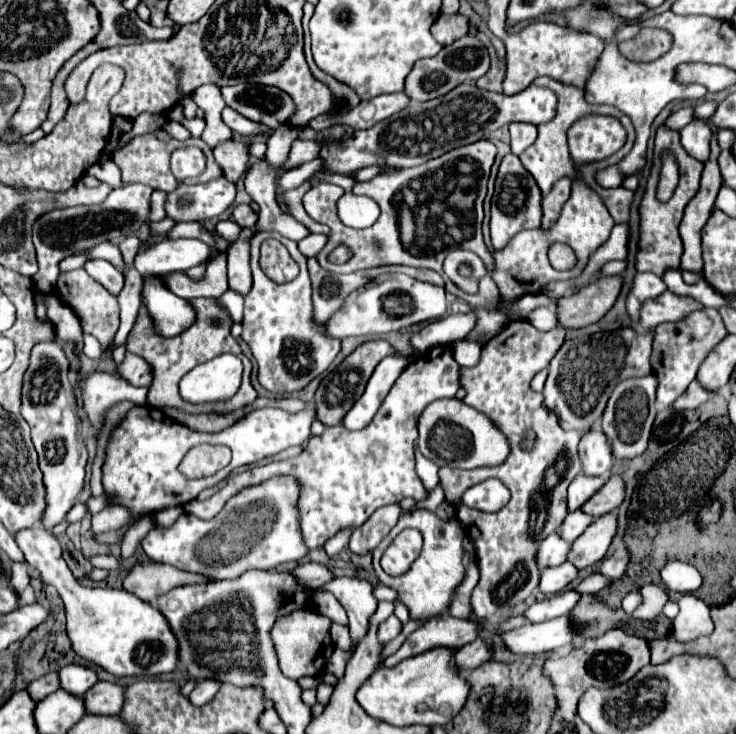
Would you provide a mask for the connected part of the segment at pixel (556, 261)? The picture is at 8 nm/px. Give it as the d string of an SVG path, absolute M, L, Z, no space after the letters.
M551 243L547 255L549 255L549 263L559 271L565 271L575 265L575 253L571 253L571 247L567 247L567 245Z

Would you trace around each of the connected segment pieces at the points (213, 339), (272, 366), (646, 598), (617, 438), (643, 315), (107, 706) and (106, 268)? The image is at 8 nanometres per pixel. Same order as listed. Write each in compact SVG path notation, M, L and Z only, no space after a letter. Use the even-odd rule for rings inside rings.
M193 299L191 305L195 307L197 311L197 321L193 323L193 327L185 333L181 333L179 337L173 337L173 339L163 339L163 337L157 337L153 333L153 322L150 315L147 315L145 307L141 305L141 311L139 311L139 317L137 317L137 323L133 327L133 331L129 333L129 339L127 339L127 351L143 357L149 365L151 365L151 371L153 371L153 381L151 381L151 387L149 387L149 405L151 407L175 407L175 389L179 385L179 379L189 373L193 367L197 367L199 363L205 363L221 353L233 353L237 355L241 361L243 361L243 383L241 383L241 407L249 405L255 397L257 397L257 391L253 389L249 377L251 377L251 361L241 353L241 347L239 343L231 337L229 333L229 327L231 327L231 317L227 315L227 311L223 307L219 307L215 303L215 299Z
M257 233L251 241L251 271L253 271L253 287L245 295L245 313L243 313L243 333L241 339L249 345L251 353L259 365L259 383L275 393L293 393L303 389L311 379L321 375L335 355L341 349L339 339L331 339L323 335L323 325L313 321L313 303L311 303L311 279L307 273L307 257L301 255L295 241L281 237L279 233ZM265 239L281 241L295 263L299 265L297 279L277 285L271 281L259 267L259 245Z
M645 585L645 587L641 587L641 597L643 597L641 605L633 611L635 619L653 621L657 615L661 615L663 605L667 603L667 593L661 587Z
M649 373L639 379L625 379L623 383L617 383L615 391L611 393L611 399L607 401L601 429L609 437L613 445L613 455L617 459L633 459L635 455L641 455L647 449L651 425L655 419L655 391L657 391L657 377L655 373Z
M665 291L663 295L659 295L655 299L643 301L643 305L639 309L637 329L649 331L649 329L655 329L659 323L685 319L689 313L693 313L697 309L701 309L699 301L695 301L691 297L679 297L679 295L673 295L671 291Z
M97 681L85 695L83 703L91 715L119 715L123 707L125 687L107 681Z
M95 259L95 261L87 261L85 263L85 271L95 279L99 281L111 295L119 295L121 289L123 289L123 273L109 261L103 261L103 259Z

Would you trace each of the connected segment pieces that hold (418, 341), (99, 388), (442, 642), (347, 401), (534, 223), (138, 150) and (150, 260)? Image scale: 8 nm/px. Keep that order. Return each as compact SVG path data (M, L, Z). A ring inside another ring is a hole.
M451 313L451 315L447 315L447 317L439 319L439 321L429 323L423 331L413 335L411 343L413 343L415 349L425 353L431 347L451 345L451 343L455 343L459 339L465 339L473 325L475 325L475 315Z
M97 371L89 377L79 375L77 381L83 387L85 411L89 415L89 421L93 423L95 431L101 429L103 415L111 405L115 405L123 399L147 399L145 387L131 387L131 383L127 383L119 375Z
M449 613L435 615L435 619L427 619L417 631L413 631L397 653L387 657L387 667L395 667L403 659L421 655L435 647L461 649L463 645L471 643L477 635L479 635L479 625L475 621L455 619Z
M365 341L361 343L349 357L345 357L319 385L317 393L315 393L315 413L317 419L323 425L339 425L341 419L345 417L345 413L353 407L353 403L361 397L371 373L375 371L375 367L381 363L381 359L389 357L389 355L401 355L399 351L395 351L391 347L391 343L387 341Z
M513 153L505 155L495 181L495 195L491 201L491 241L499 251L507 247L511 237L523 229L539 229L541 225L541 191L531 173L521 165Z
M157 129L153 133L139 135L139 137L131 139L123 149L119 149L113 155L113 161L123 171L123 183L145 183L153 189L169 193L177 187L177 179L173 177L171 167L169 167L169 157L171 157L173 149L179 149L179 147L183 147L183 141L177 141L177 139L169 137L163 129Z
M197 239L159 241L143 253L137 253L135 267L143 277L157 277L175 271L187 271L205 259L211 259L209 247Z

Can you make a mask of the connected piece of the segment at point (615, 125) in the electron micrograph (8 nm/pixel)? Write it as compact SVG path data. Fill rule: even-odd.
M585 115L569 127L567 137L575 163L587 163L605 159L613 155L613 151L621 149L626 131L617 119L609 119L605 115Z

